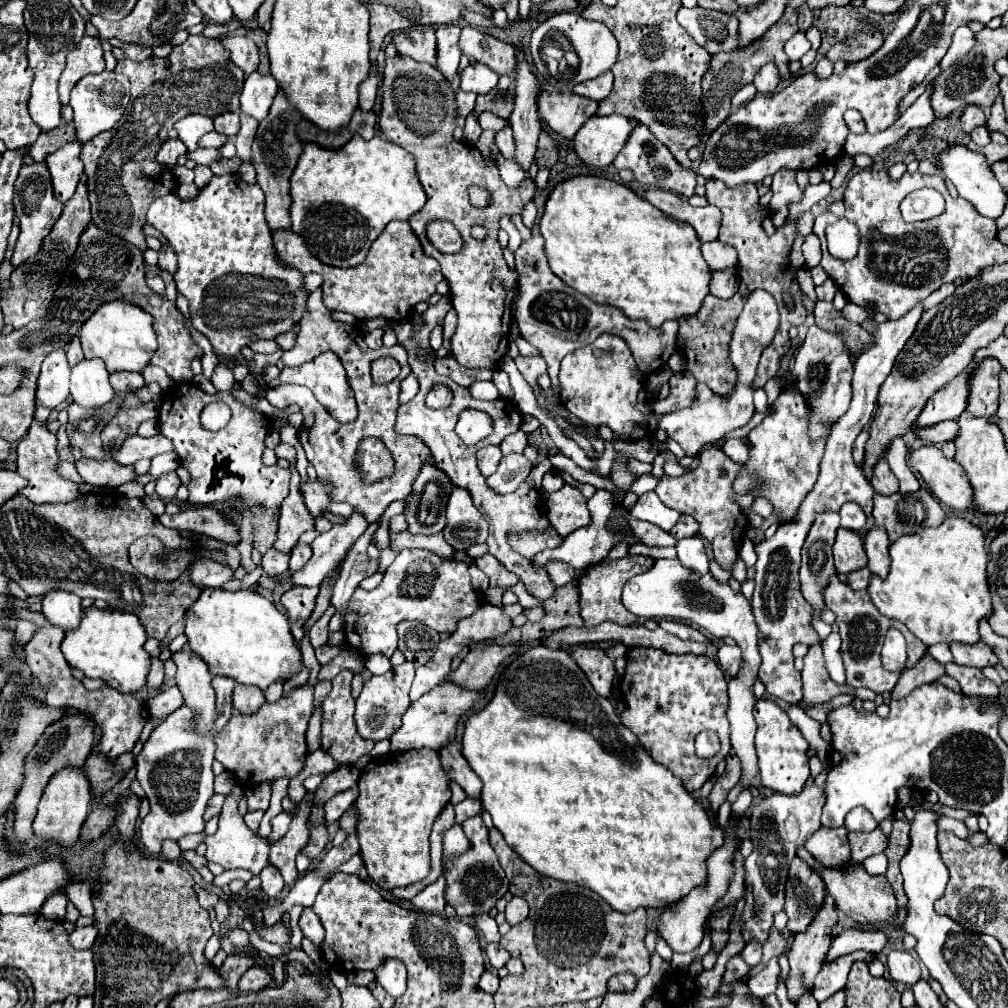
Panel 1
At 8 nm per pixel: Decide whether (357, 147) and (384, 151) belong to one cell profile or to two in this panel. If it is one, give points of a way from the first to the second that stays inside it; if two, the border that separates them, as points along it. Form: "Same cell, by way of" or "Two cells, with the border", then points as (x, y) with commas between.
Same cell, by way of (368, 160)

